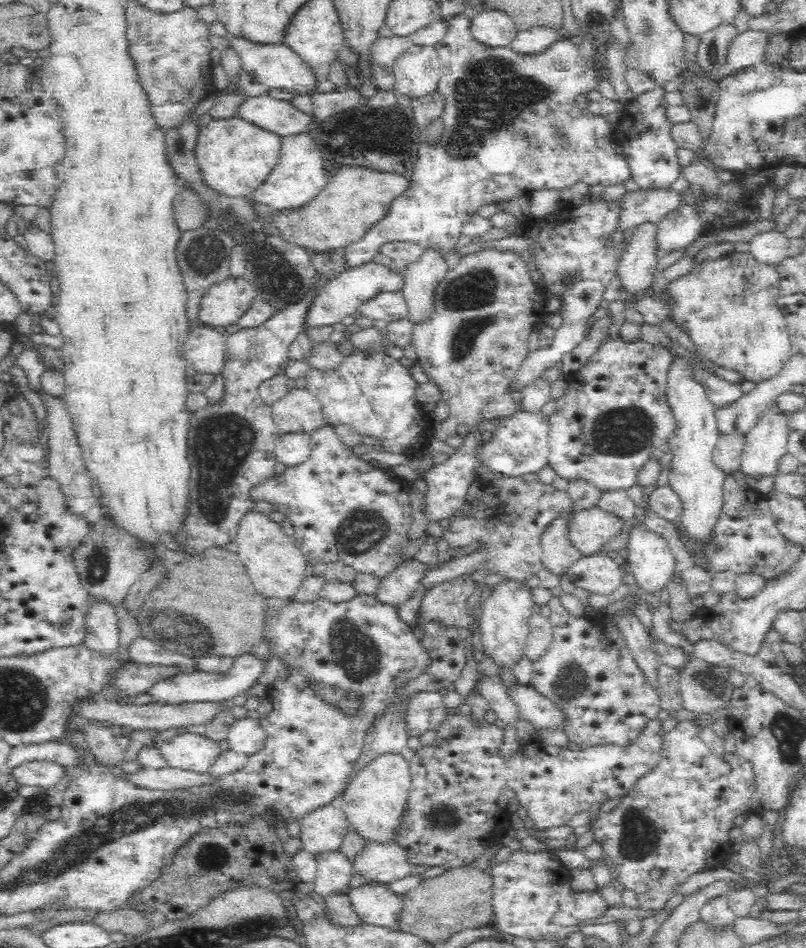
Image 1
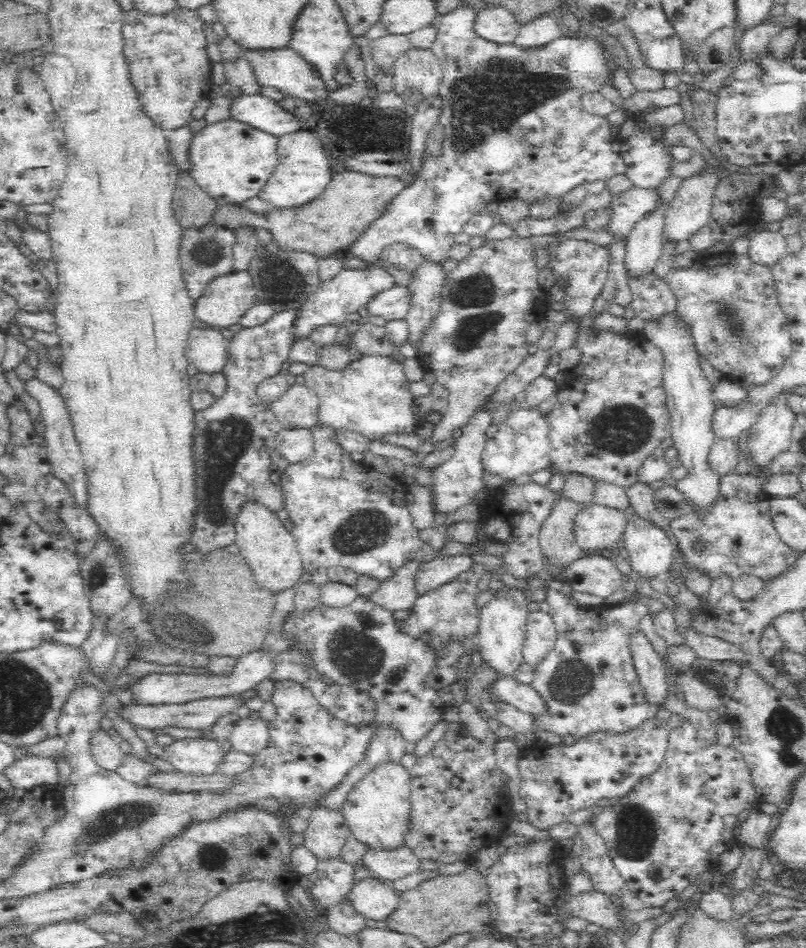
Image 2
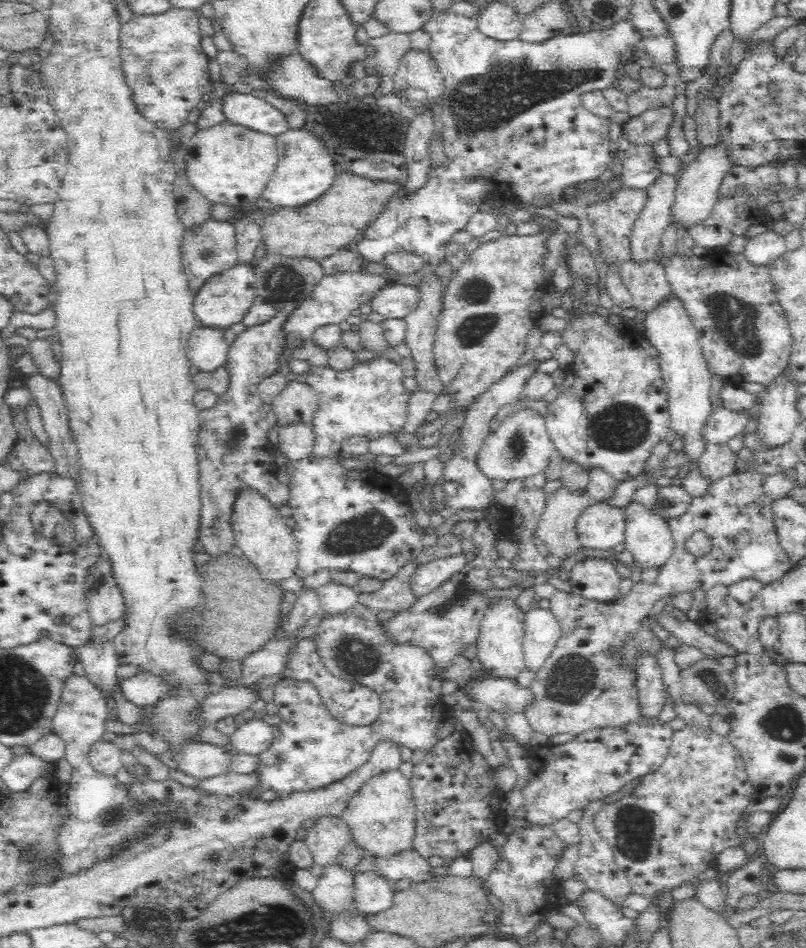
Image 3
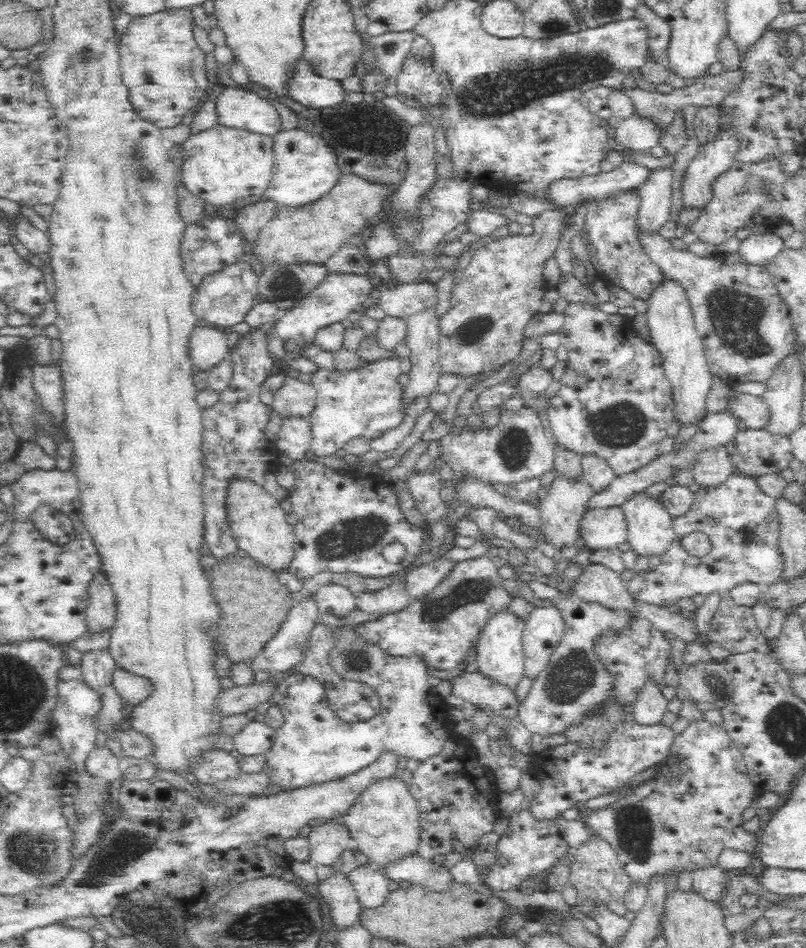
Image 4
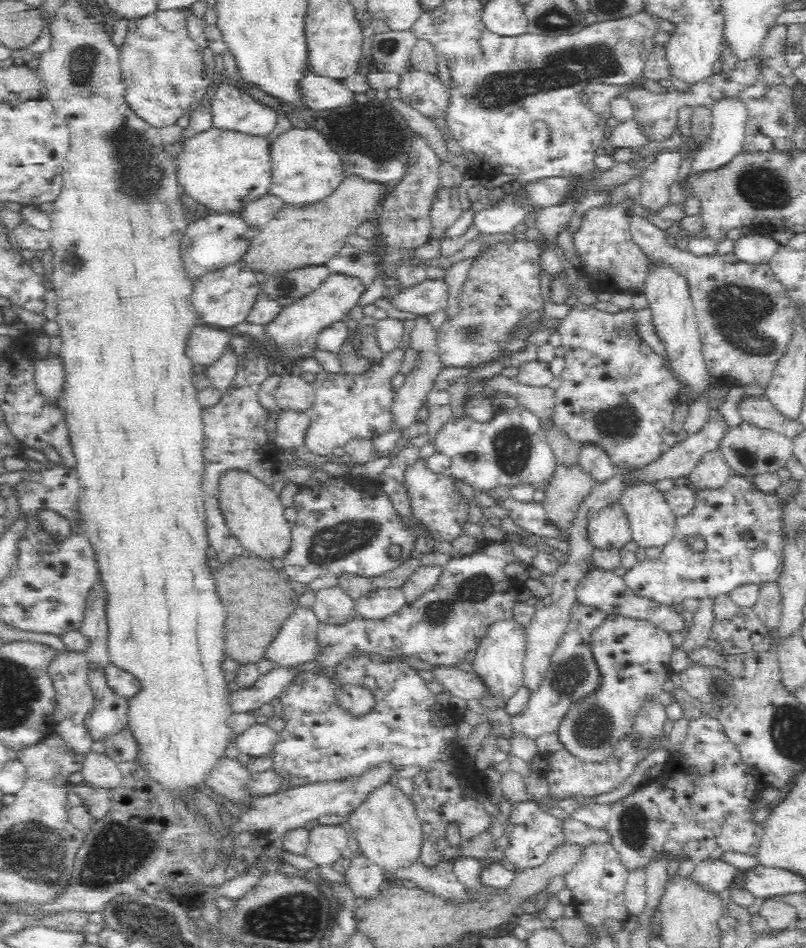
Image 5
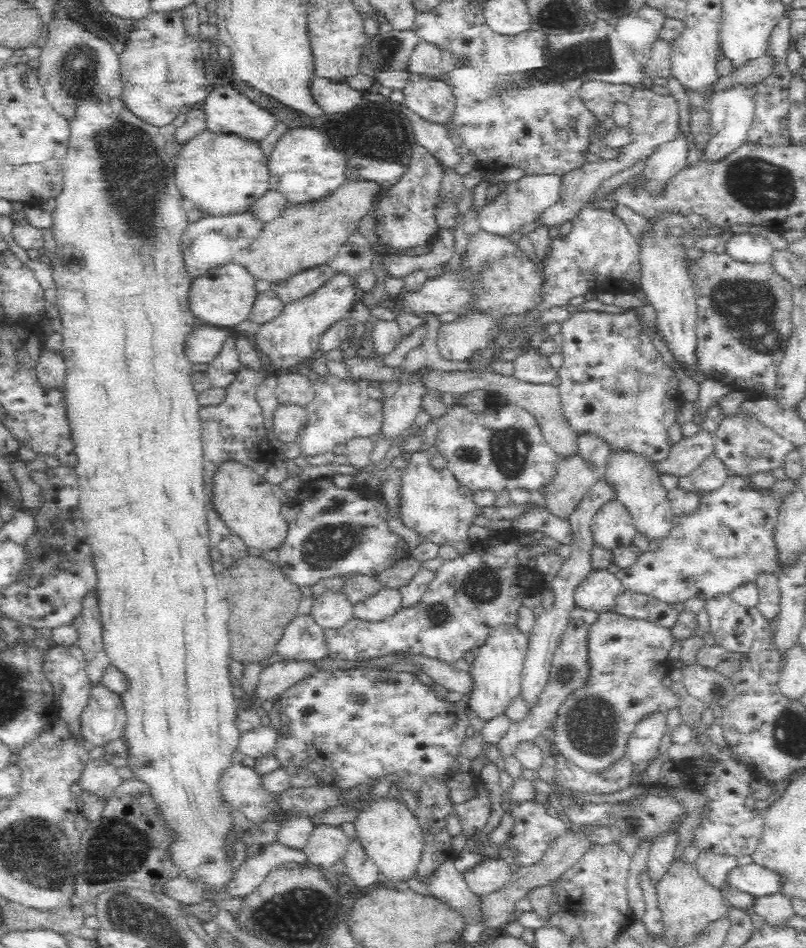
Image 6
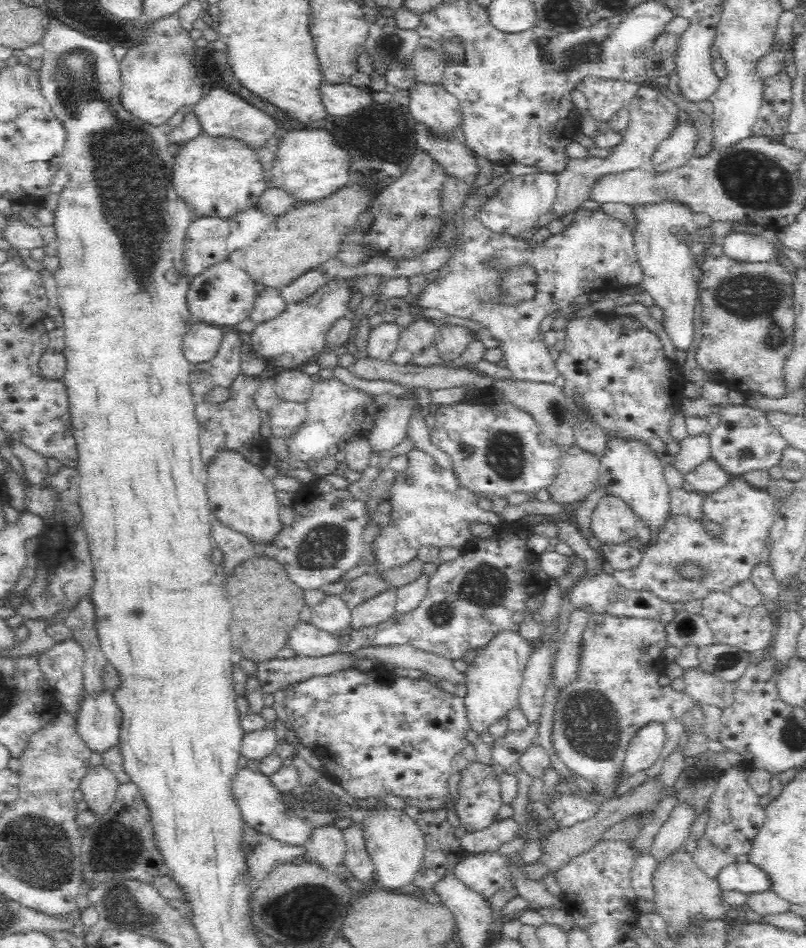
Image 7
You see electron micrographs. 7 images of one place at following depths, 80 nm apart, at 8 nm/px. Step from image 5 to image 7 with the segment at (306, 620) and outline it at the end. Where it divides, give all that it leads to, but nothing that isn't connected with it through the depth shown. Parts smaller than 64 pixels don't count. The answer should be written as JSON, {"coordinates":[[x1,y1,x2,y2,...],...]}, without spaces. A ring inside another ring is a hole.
{"coordinates":[[301,619,288,630,284,640,284,650,291,652,291,656,320,658,334,654,336,639,322,628,318,628,311,621]]}

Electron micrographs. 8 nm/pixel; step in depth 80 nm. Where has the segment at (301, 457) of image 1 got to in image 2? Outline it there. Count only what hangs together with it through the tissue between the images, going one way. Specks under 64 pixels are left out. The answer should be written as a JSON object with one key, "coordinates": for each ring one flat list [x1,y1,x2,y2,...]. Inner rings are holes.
{"coordinates":[[280,429,277,434,276,452,290,465,306,462,314,451,311,431,308,429]]}

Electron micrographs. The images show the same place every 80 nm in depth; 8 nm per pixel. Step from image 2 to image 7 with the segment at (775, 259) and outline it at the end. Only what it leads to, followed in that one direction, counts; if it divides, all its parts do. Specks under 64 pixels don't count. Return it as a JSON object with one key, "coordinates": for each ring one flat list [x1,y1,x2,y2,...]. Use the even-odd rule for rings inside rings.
{"coordinates":[[731,231,719,241,723,254,744,263,769,263,774,257,771,243,755,233]]}

